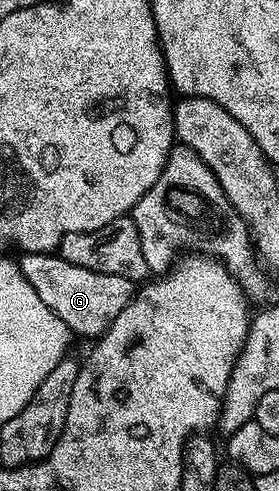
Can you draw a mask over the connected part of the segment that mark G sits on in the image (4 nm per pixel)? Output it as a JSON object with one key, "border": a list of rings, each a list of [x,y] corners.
{"border":[[[55,252],[26,253],[19,259],[20,274],[32,284],[34,291],[38,291],[38,299],[42,299],[75,336],[77,333],[80,337],[95,339],[103,335],[118,311],[122,311],[134,296],[133,278],[95,273],[62,259]]]}

